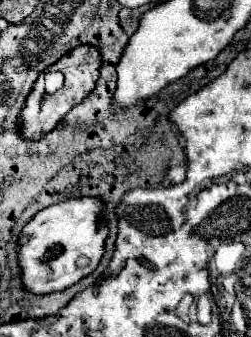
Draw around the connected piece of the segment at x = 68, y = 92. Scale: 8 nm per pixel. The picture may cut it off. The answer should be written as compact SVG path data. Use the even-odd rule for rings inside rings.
M78 45L74 47L70 53L66 53L60 61L56 61L54 65L48 67L48 71L62 71L64 73L64 87L60 91L56 91L54 95L48 95L44 91L44 75L40 75L34 83L34 89L30 91L28 99L26 99L26 107L22 109L22 133L28 139L38 139L44 133L52 131L60 119L78 103L82 103L82 99L86 95L92 93L96 81L98 81L98 73L100 73L100 65L102 65L102 53L98 53L98 47L94 45Z

